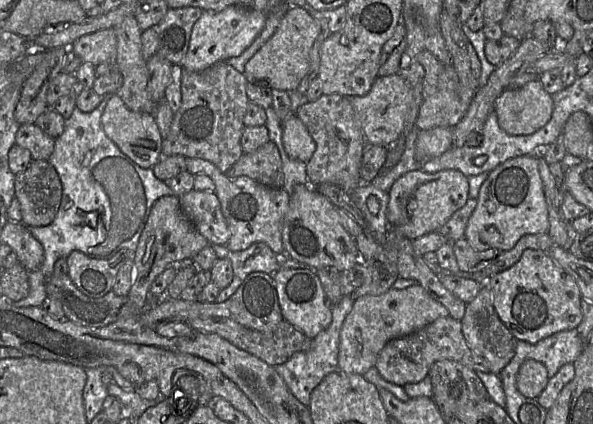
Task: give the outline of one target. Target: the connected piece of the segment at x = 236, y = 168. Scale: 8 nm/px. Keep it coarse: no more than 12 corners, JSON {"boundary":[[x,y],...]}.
{"boundary":[[270,140],[243,154],[226,175],[284,188],[281,156]]}

